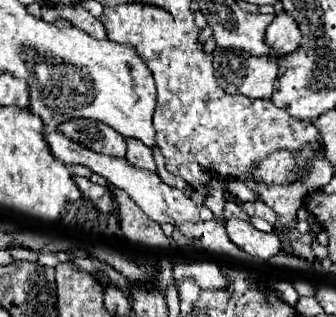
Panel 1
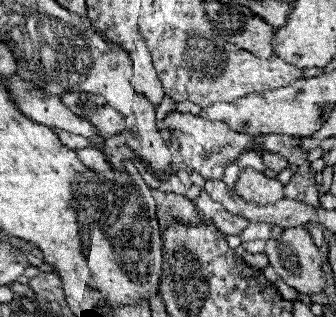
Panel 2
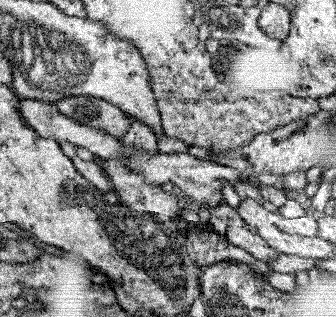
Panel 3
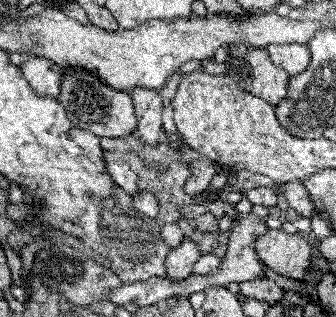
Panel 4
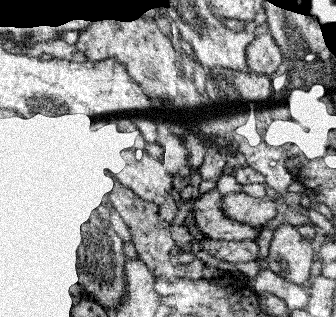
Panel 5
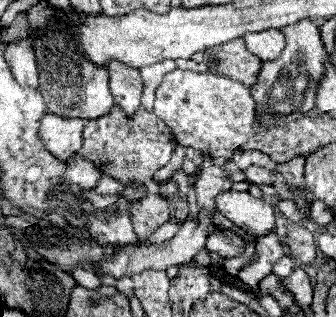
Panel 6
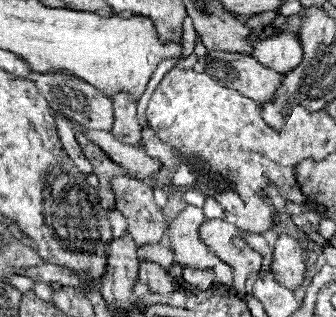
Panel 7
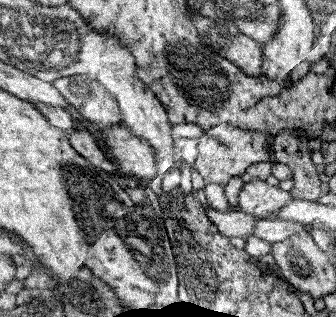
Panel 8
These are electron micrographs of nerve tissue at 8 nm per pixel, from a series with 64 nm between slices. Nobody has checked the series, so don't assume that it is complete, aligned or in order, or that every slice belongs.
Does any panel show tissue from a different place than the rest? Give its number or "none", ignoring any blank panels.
none

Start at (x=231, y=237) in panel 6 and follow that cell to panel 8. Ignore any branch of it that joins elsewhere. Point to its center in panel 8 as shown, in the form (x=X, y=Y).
(x=272, y=231)

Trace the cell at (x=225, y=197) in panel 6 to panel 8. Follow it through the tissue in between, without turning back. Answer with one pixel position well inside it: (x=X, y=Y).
(x=264, y=201)

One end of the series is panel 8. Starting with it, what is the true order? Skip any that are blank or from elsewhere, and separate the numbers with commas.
8, 2, 3, 1, 5, 7, 4, 6

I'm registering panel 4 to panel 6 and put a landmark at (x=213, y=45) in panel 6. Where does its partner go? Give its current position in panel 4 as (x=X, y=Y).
(x=235, y=49)

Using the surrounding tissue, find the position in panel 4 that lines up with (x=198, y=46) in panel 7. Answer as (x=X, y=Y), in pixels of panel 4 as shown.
(x=217, y=38)

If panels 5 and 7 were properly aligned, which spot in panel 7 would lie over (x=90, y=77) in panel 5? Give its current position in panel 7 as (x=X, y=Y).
(x=113, y=34)

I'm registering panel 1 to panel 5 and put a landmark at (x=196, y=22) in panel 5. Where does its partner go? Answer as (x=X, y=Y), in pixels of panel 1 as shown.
(x=218, y=5)

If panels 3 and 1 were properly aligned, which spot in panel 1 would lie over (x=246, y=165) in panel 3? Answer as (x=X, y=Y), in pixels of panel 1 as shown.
(x=240, y=188)

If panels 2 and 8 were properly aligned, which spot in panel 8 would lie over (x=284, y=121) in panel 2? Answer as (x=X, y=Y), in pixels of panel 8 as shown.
(x=284, y=131)

